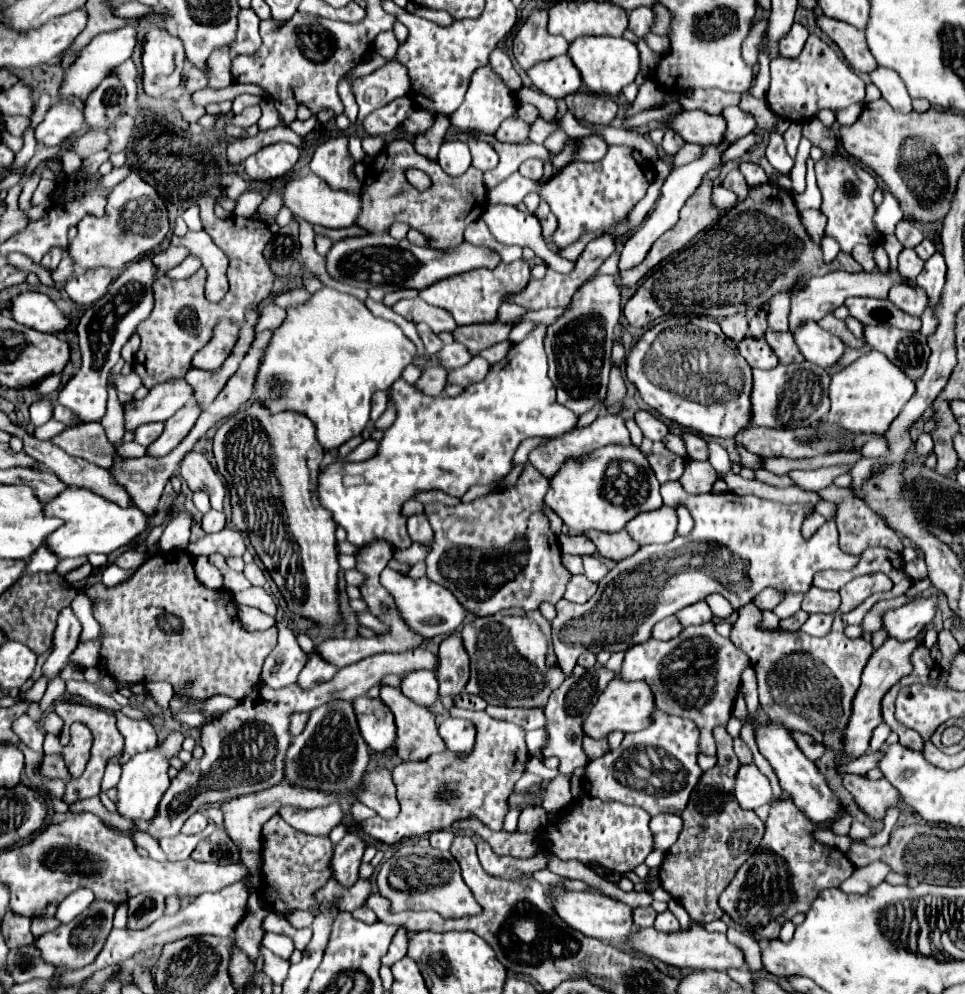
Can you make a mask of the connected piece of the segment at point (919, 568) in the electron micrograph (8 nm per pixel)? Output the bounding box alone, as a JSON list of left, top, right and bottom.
[903,556,926,580]

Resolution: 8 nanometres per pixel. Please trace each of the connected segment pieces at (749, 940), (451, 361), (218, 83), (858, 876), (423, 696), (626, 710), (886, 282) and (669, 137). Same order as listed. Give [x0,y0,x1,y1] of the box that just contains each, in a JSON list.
[[728,928,762,970],[436,344,470,370],[208,48,232,88],[840,862,892,894],[402,670,438,708],[584,678,656,740],[790,270,904,332],[662,130,684,156]]

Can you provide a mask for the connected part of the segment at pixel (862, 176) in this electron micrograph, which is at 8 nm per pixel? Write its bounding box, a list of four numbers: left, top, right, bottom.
[816,158,882,254]

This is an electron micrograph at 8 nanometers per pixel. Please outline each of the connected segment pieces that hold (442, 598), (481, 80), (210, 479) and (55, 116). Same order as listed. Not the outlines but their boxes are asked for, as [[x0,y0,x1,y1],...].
[[380,568,466,638],[450,66,516,134],[178,450,226,510],[34,104,84,148]]

